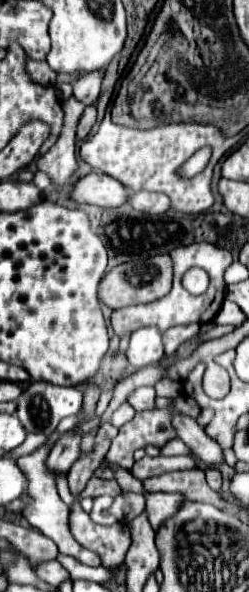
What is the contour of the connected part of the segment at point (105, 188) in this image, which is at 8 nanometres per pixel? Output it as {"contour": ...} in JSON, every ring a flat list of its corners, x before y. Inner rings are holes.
{"contour":[[92,171,80,177,70,191,70,199,78,205,96,205,96,207,120,207,128,201,128,189,100,171]]}

